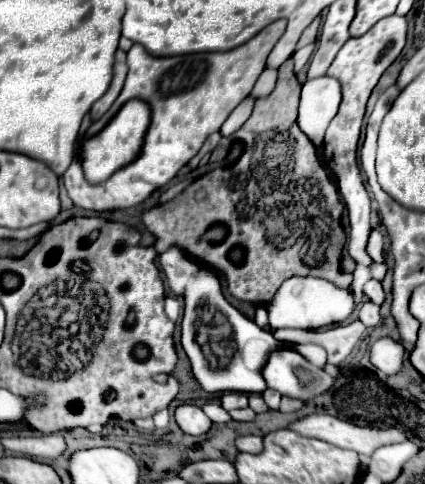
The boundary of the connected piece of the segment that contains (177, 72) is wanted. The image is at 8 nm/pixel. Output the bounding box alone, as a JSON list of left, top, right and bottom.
[62,19,286,211]

